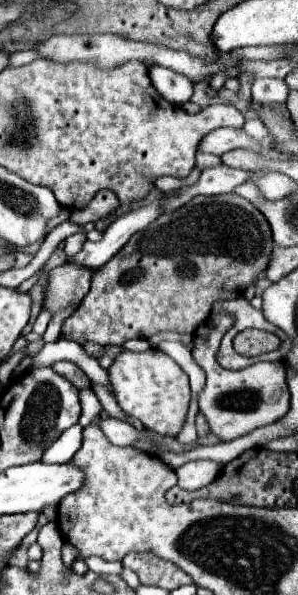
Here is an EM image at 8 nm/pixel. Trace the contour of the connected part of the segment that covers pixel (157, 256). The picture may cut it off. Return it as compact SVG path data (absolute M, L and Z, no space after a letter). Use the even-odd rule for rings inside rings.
M237 193L199 195L173 213L155 219L145 231L139 231L125 247L97 269L91 277L91 291L83 303L63 321L61 335L75 343L123 345L129 339L149 339L161 331L193 333L211 311L211 305L221 299L235 299L253 279L267 267L273 251L273 239L265 215Z

